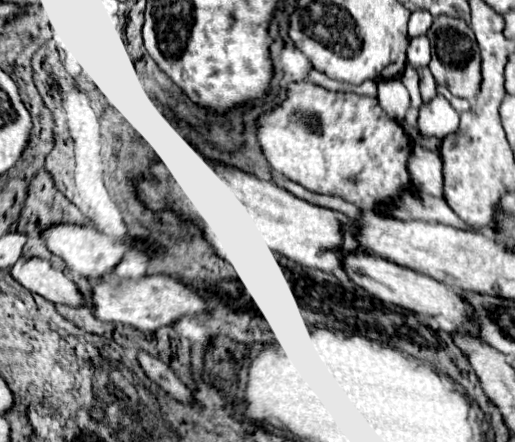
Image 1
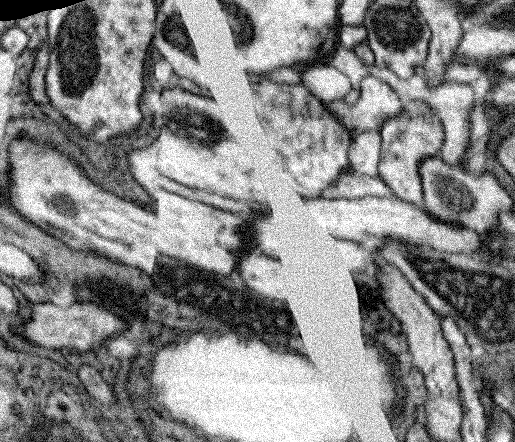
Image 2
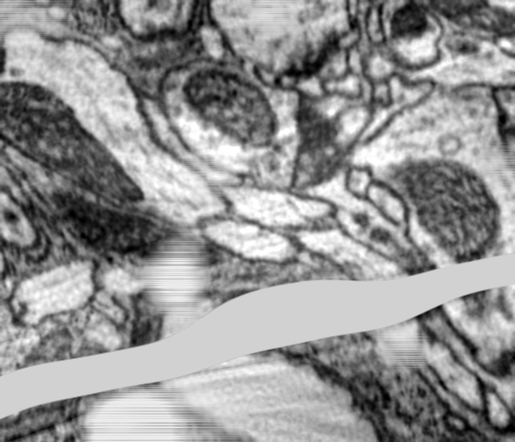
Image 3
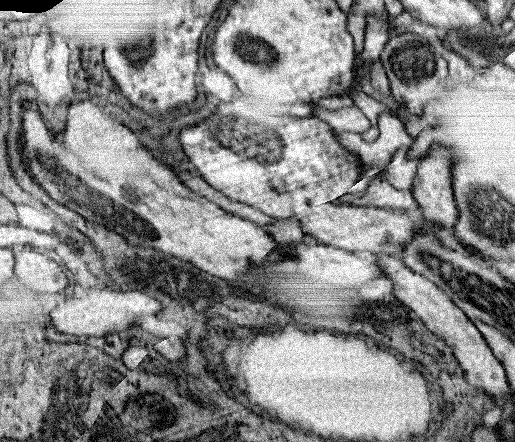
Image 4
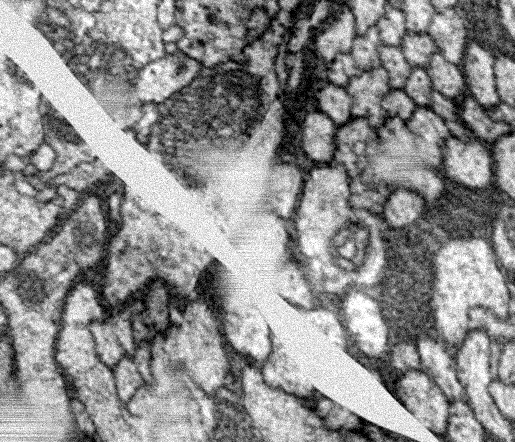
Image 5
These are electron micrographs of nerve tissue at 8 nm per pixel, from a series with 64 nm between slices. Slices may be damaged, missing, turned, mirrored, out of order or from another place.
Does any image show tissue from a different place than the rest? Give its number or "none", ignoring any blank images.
5

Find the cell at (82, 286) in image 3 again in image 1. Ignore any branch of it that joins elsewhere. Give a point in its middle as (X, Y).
(151, 304)

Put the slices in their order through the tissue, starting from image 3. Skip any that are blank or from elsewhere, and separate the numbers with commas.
3, 4, 2, 1

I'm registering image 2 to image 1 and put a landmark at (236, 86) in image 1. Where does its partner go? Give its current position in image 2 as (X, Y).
(124, 129)

